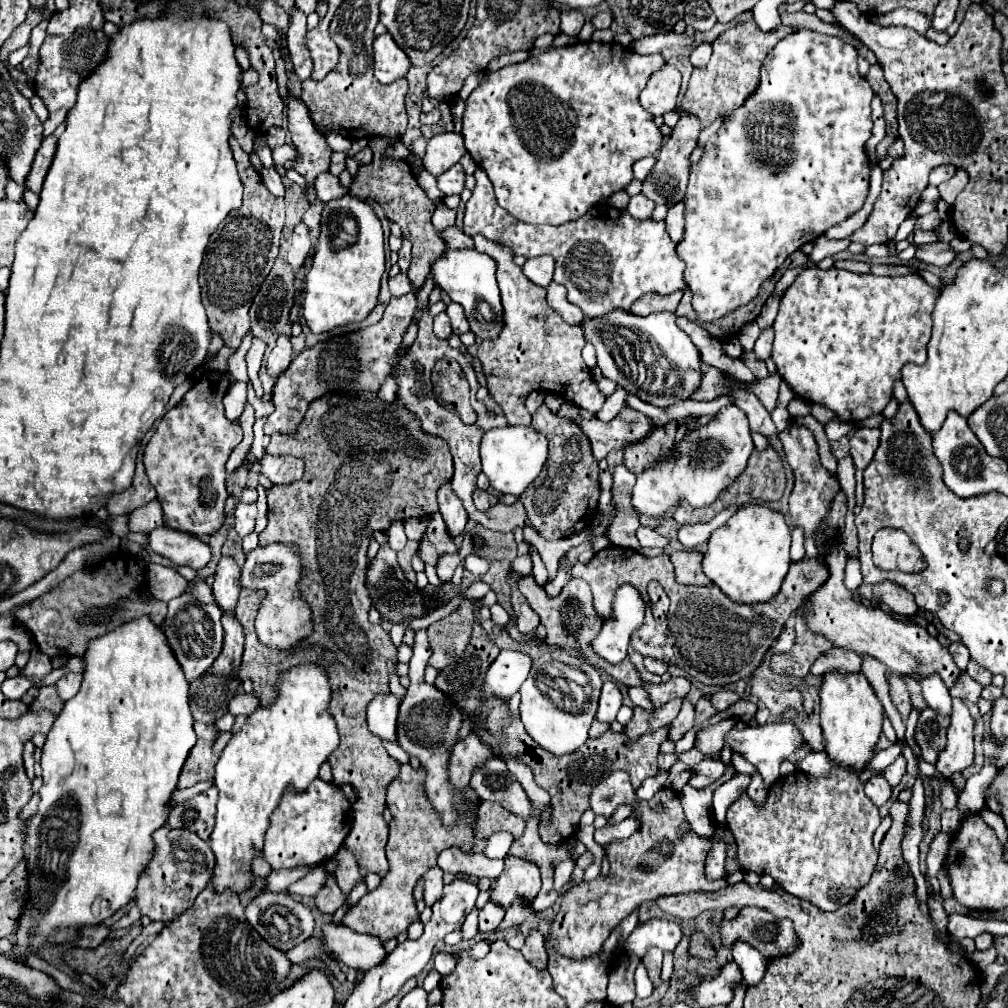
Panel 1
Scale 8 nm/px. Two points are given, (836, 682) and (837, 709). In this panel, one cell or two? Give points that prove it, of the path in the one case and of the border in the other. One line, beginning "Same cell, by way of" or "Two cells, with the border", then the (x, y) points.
Same cell, by way of (835, 696)

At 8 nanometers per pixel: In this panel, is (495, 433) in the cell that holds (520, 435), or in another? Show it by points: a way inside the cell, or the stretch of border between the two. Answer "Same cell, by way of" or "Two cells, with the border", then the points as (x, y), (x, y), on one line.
Same cell, by way of (508, 435)

